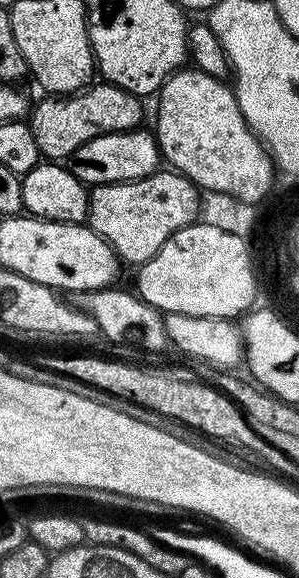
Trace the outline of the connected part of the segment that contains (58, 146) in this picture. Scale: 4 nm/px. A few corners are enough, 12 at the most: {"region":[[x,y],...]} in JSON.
{"region":[[94,82],[45,97],[27,122],[49,161],[87,141],[136,131],[138,96]]}

